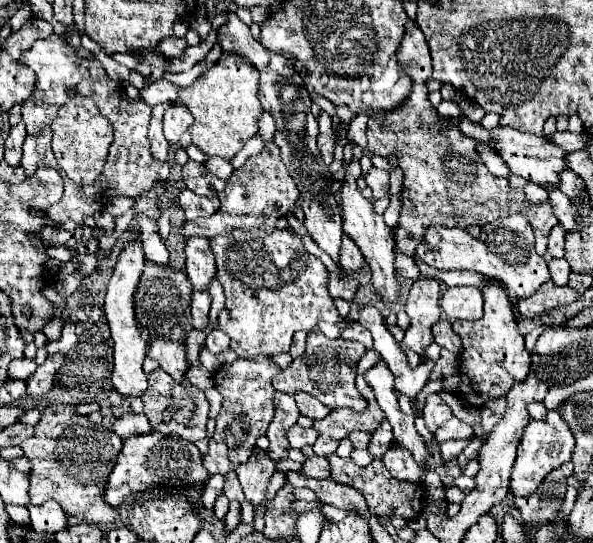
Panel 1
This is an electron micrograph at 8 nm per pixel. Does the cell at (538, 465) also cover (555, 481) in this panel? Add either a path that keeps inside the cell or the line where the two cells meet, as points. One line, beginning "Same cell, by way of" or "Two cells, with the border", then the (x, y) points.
Two cells, with the border (514, 496), (527, 497), (534, 494), (540, 489), (540, 485), (544, 482), (545, 476), (549, 472), (571, 461)

